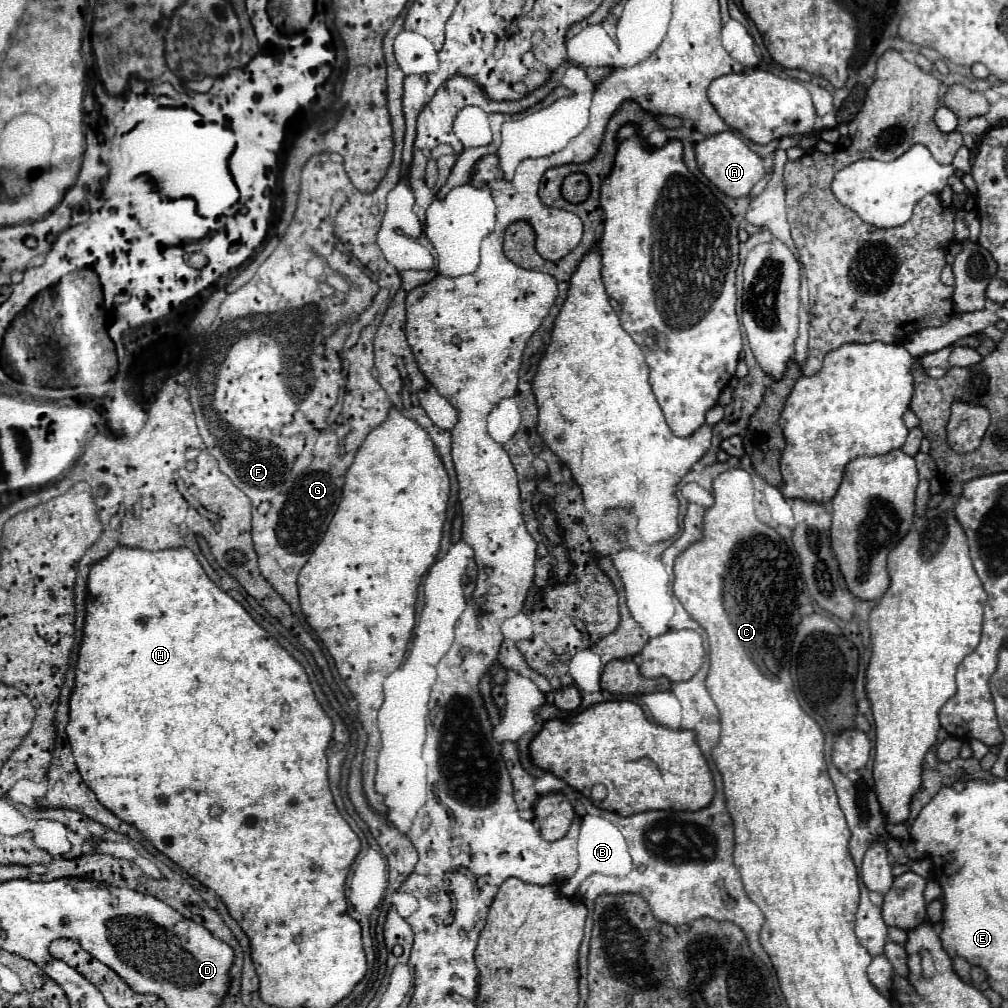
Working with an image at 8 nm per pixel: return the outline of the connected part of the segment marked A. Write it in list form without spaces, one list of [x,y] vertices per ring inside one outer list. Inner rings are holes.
[[[724,131],[700,141],[696,145],[696,161],[700,171],[710,179],[710,183],[728,197],[746,197],[752,187],[766,175],[764,161],[754,151],[750,151],[748,145],[734,131]]]

